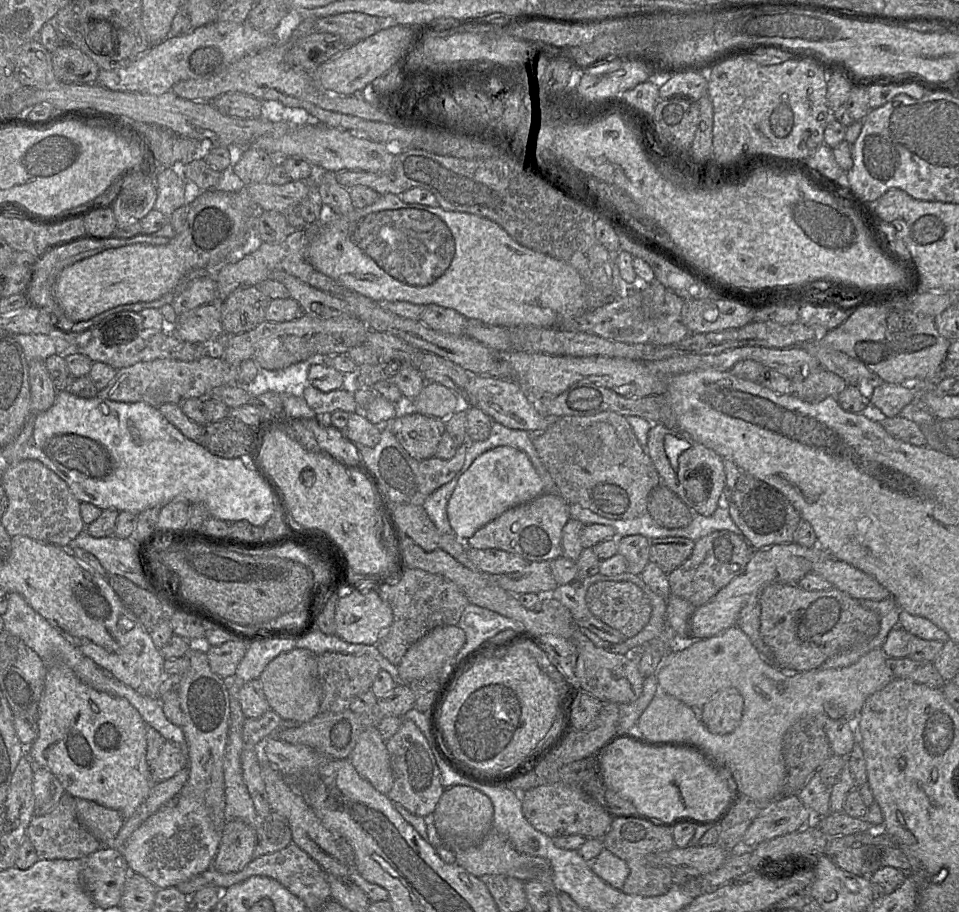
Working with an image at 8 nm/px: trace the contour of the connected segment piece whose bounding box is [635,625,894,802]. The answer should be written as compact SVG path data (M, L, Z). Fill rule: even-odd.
M737 625L710 638L678 638L674 648L662 657L655 676L661 692L654 696L642 713L635 729L651 740L685 740L698 744L728 765L742 795L758 802L772 802L783 795L786 777L782 754L783 738L794 723L804 717L812 717L823 727L827 719L824 712L825 703L837 705L843 710L844 718L855 720L866 699L894 678L887 664L887 656L881 647L867 652L856 663L844 668L782 671L760 655L748 636ZM724 688L736 688L740 692L744 701L743 713L738 727L733 732L716 735L709 732L700 720L701 708Z

